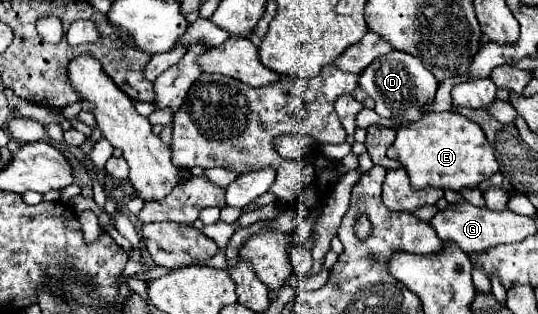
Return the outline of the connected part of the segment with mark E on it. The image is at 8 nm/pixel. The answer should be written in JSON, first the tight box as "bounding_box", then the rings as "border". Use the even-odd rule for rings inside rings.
{"bounding_box":[387,112,499,192],"border":[[[431,112],[415,124],[401,126],[387,156],[401,162],[411,186],[417,190],[433,186],[459,192],[463,188],[475,188],[479,182],[499,172],[495,150],[487,142],[481,126],[457,112]]]}

